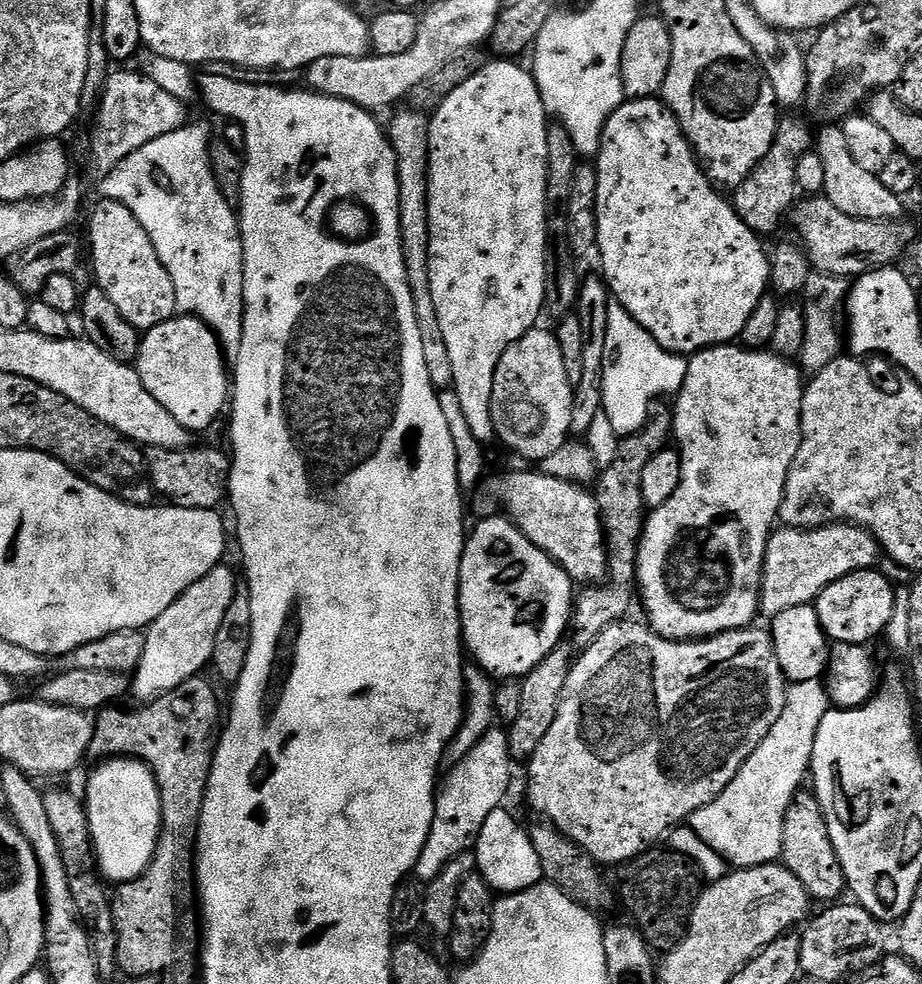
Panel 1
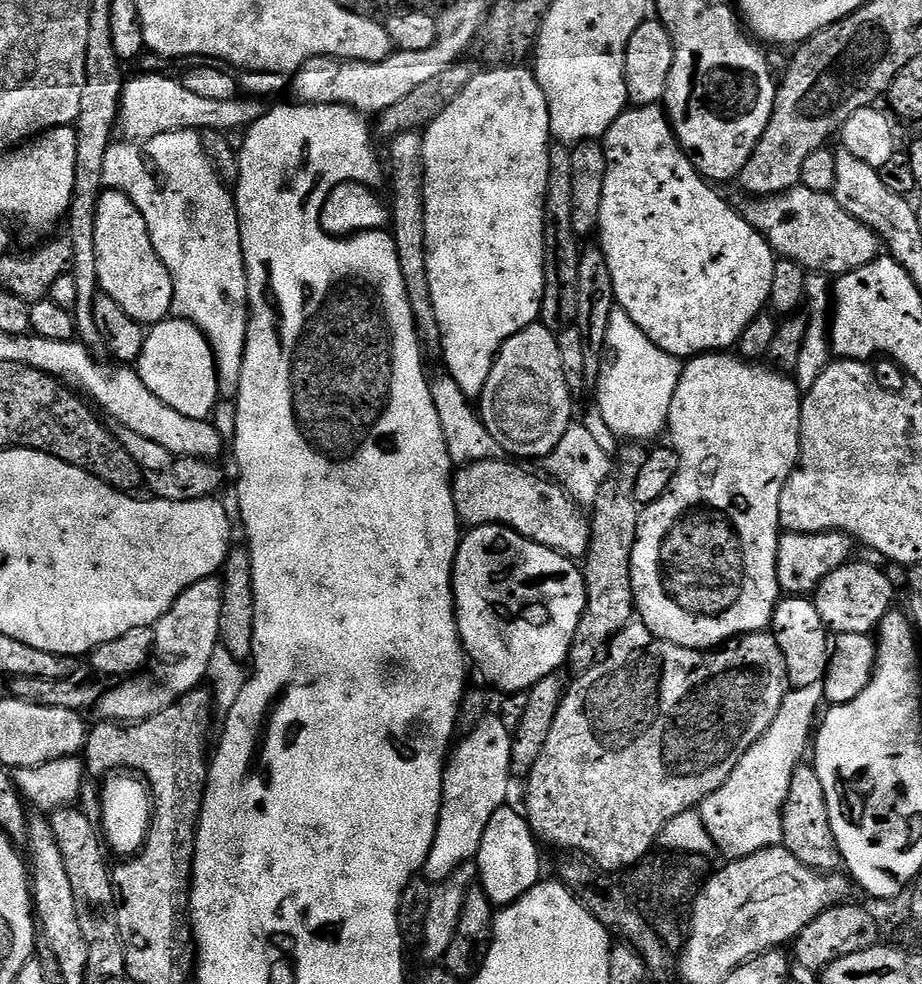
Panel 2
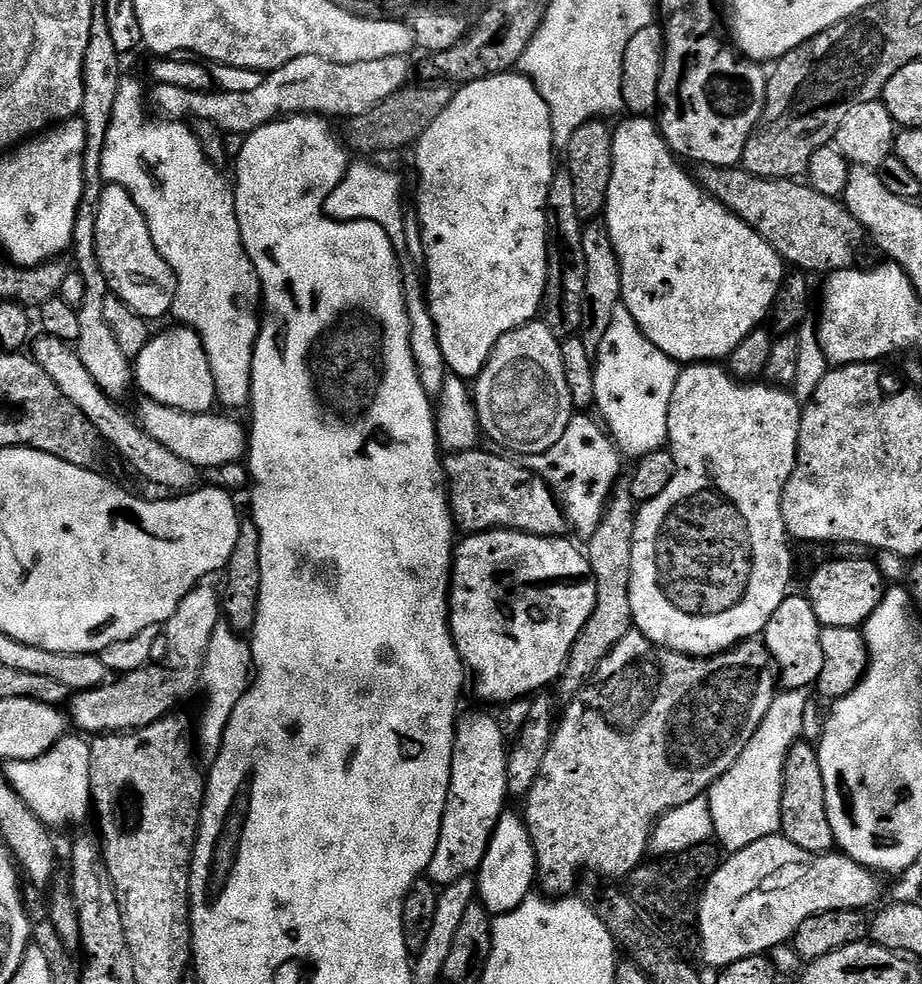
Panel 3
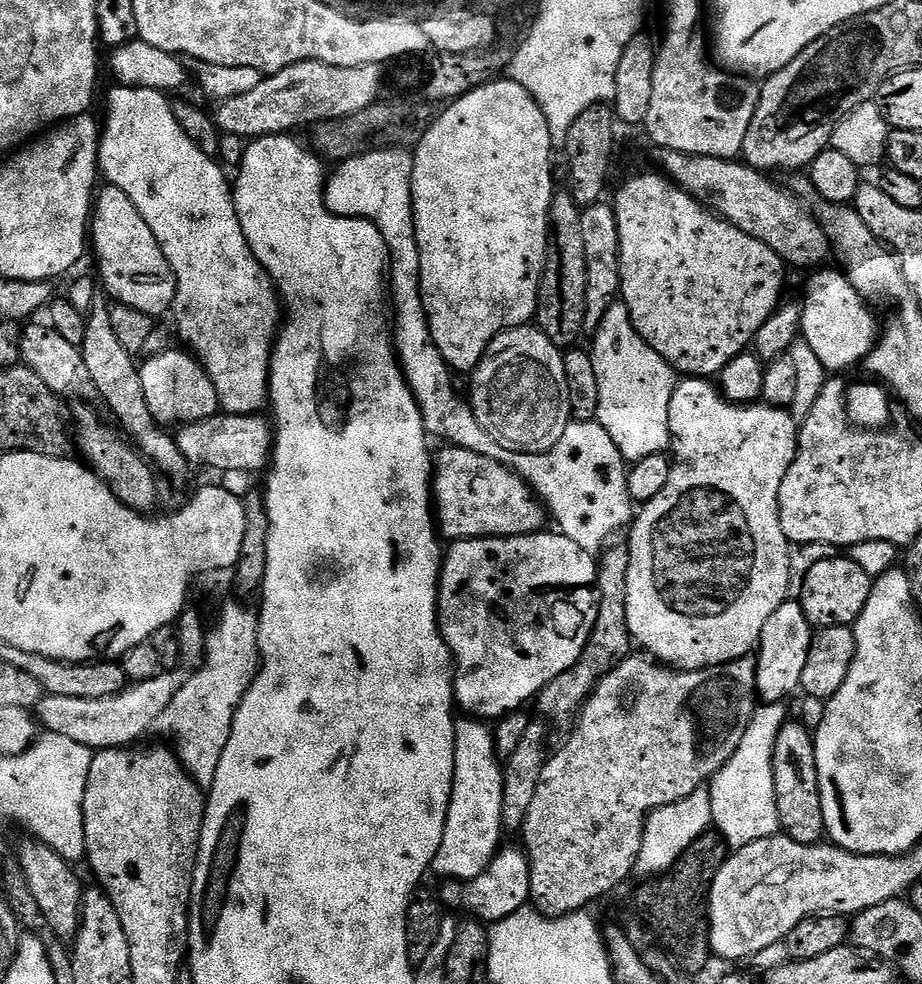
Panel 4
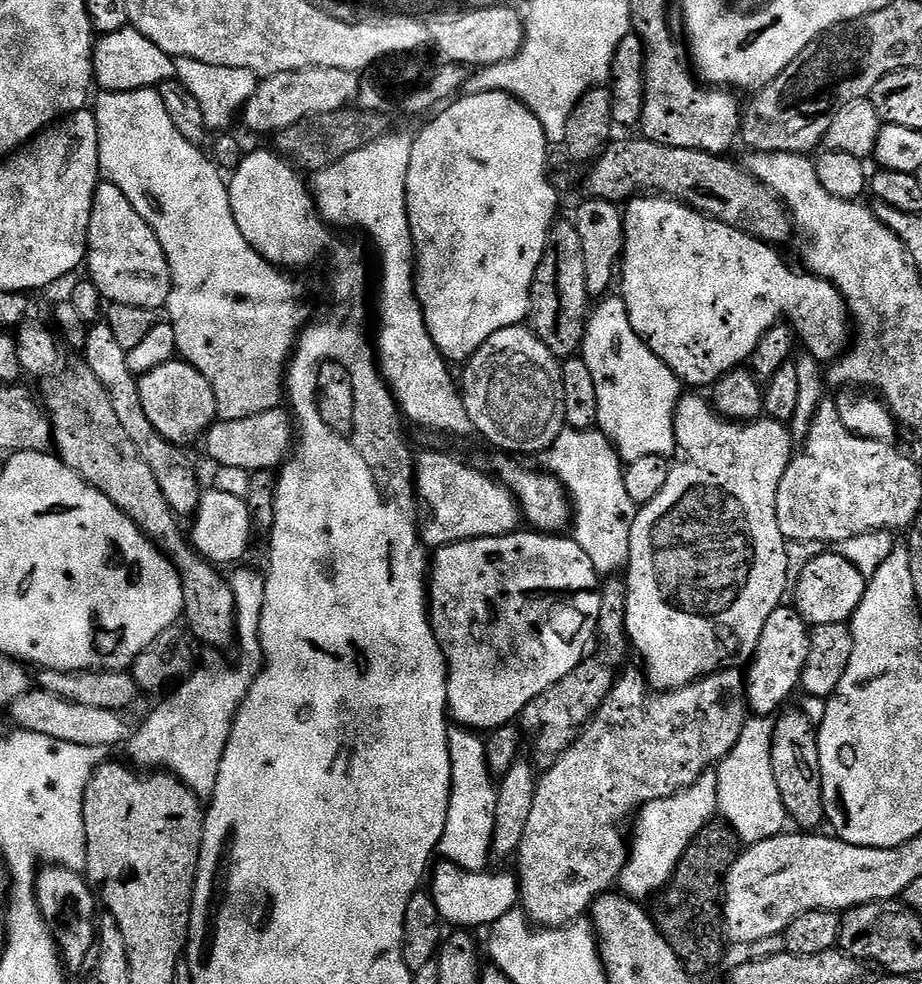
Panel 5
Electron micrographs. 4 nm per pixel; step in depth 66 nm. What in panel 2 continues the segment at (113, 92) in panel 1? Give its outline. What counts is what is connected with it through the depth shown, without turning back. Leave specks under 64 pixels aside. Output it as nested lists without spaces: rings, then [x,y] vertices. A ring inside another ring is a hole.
[[[136,76],[127,81],[124,93],[120,96],[120,119],[118,132],[125,141],[139,142],[158,138],[171,132],[203,133],[205,128],[227,133],[247,130],[262,114],[261,101],[256,98],[233,98],[215,100],[202,98],[202,94],[194,94],[186,90],[179,79],[171,80],[168,76]]]

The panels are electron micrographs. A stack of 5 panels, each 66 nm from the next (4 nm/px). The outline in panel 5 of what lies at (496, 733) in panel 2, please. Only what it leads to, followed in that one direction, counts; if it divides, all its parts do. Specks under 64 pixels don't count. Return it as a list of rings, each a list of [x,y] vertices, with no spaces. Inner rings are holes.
[[[463,726],[448,730],[448,749],[452,767],[452,793],[448,807],[446,832],[440,840],[439,855],[445,856],[464,872],[483,872],[489,867],[492,850],[492,831],[496,821],[497,781],[488,768],[486,743],[475,731]]]

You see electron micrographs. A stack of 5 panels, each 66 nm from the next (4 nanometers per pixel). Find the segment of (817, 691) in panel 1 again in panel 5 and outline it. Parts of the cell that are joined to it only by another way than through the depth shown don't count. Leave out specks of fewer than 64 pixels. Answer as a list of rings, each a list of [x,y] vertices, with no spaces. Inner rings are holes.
[[[753,715],[745,720],[740,741],[715,769],[718,780],[719,815],[723,823],[736,833],[737,841],[744,846],[751,846],[781,835],[785,831],[784,824],[789,823],[788,812],[782,802],[782,794],[778,794],[778,782],[774,782],[773,727],[773,721],[766,716]]]

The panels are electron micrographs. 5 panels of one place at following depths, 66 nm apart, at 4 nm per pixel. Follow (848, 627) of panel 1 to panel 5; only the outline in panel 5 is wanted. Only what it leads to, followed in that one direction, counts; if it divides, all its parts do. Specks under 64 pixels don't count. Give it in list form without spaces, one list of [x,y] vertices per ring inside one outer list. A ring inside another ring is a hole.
[[[828,550],[825,556],[816,556],[800,572],[800,577],[795,577],[794,592],[796,588],[796,601],[794,607],[800,613],[805,624],[815,626],[818,624],[848,624],[853,614],[858,610],[858,606],[864,597],[866,578],[857,568],[846,558],[842,558],[835,551]]]

